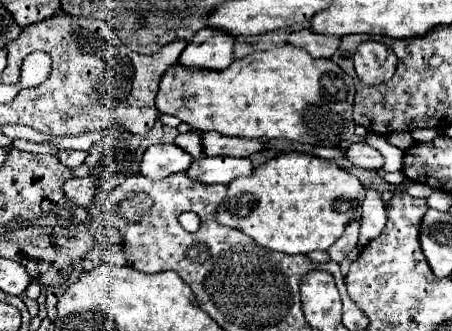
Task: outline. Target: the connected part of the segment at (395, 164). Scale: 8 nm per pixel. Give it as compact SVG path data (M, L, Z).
M369 132L369 134L365 136L365 144L377 148L377 150L385 156L385 170L391 172L391 170L401 170L401 168L403 168L403 152L401 152L399 148L391 146L391 144L385 140L385 136L379 136L379 134Z

